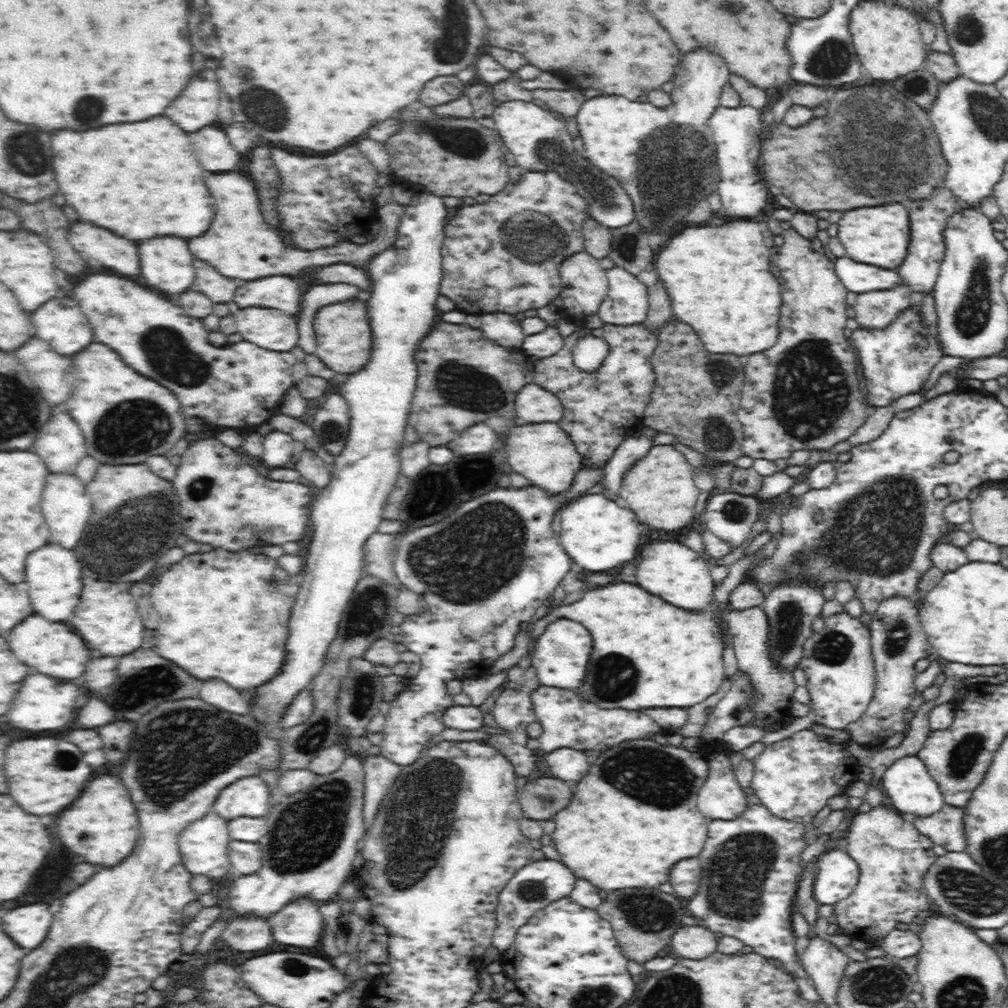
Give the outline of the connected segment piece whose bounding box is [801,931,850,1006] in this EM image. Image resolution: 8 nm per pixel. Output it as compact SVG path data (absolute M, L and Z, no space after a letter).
M813 931L810 938L810 944L801 954L801 964L818 994L831 1006L837 1003L840 981L850 960L836 944L822 940Z

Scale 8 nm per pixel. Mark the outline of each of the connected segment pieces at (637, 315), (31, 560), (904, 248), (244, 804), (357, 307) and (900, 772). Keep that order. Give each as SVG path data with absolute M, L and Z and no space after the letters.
M612 266L605 270L608 288L606 296L601 300L599 316L604 323L615 326L634 326L644 322L648 316L647 287L636 275L619 266Z
M46 544L30 554L25 560L25 584L34 612L48 620L70 620L79 603L81 590L86 582L72 550L60 548L59 544Z
M884 204L841 212L837 237L846 249L845 257L883 269L896 269L905 260L911 239L909 212L905 204Z
M245 776L218 794L213 809L224 820L238 817L263 817L271 807L272 781Z
M364 297L326 301L314 313L312 326L317 342L315 354L330 370L352 375L369 362L373 336Z
M917 754L906 755L896 759L883 773L882 786L885 792L884 799L891 806L903 814L912 814L917 818L930 816L933 812L940 810L945 803L944 795L934 777L927 770L926 764Z

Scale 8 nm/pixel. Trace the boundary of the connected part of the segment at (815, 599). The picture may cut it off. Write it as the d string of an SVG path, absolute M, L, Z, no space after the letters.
M802 583L783 584L766 595L768 596L765 596L760 606L765 609L769 620L768 658L776 668L792 674L799 667L806 640L813 633L814 616L822 612L822 606L827 599L819 588L808 587L808 584Z

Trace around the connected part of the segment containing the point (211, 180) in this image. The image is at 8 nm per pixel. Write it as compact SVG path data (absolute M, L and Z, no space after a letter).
M234 169L226 172L206 172L206 184L208 184L210 194L214 197L217 206L216 214L208 231L204 232L202 236L188 241L188 249L195 258L210 263L228 279L251 281L274 275L299 278L308 268L337 262L350 263L363 268L362 266L370 260L373 254L392 246L392 242L396 240L396 227L406 206L393 199L386 205L378 207L377 218L381 221L382 227L373 240L368 241L367 244L358 245L349 241L337 244L336 247L312 251L286 248L280 231L273 225L266 224L261 215L260 201L254 183L246 178L246 174L238 174L238 172L240 170Z

